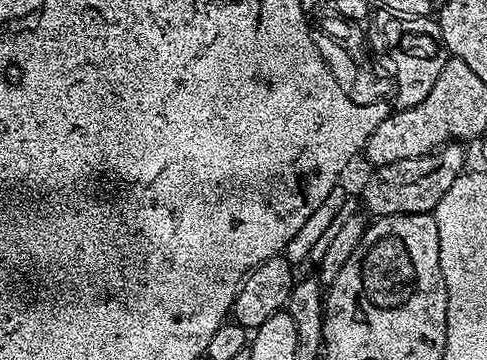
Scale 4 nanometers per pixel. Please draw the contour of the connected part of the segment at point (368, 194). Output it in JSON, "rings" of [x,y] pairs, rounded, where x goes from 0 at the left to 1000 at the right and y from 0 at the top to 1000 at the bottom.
{"rings":[[[928,394],[893,414],[877,433],[840,439],[770,467],[764,489],[745,511],[745,567],[756,578],[752,586],[770,606],[891,592],[897,561],[914,550],[922,517],[930,517],[930,506],[938,506],[938,494],[949,489],[961,464],[959,422],[951,411],[957,408],[949,397]]]}

